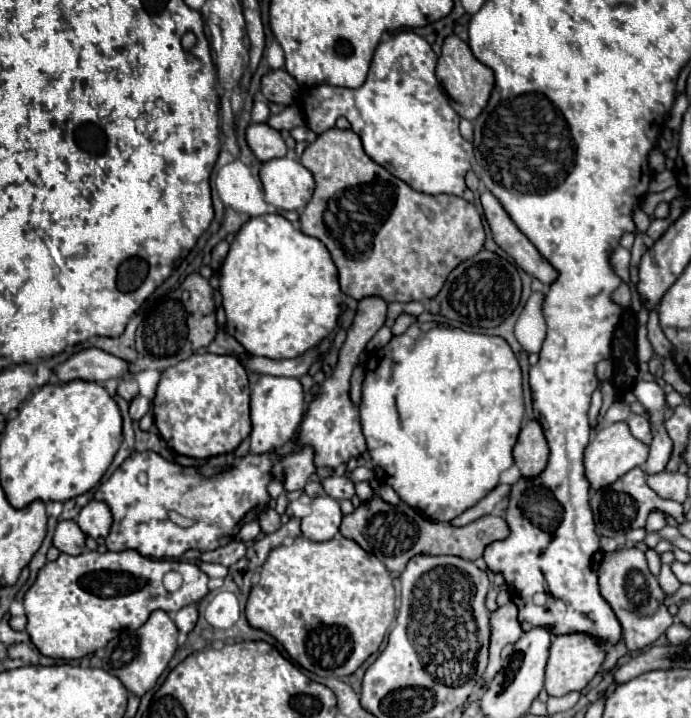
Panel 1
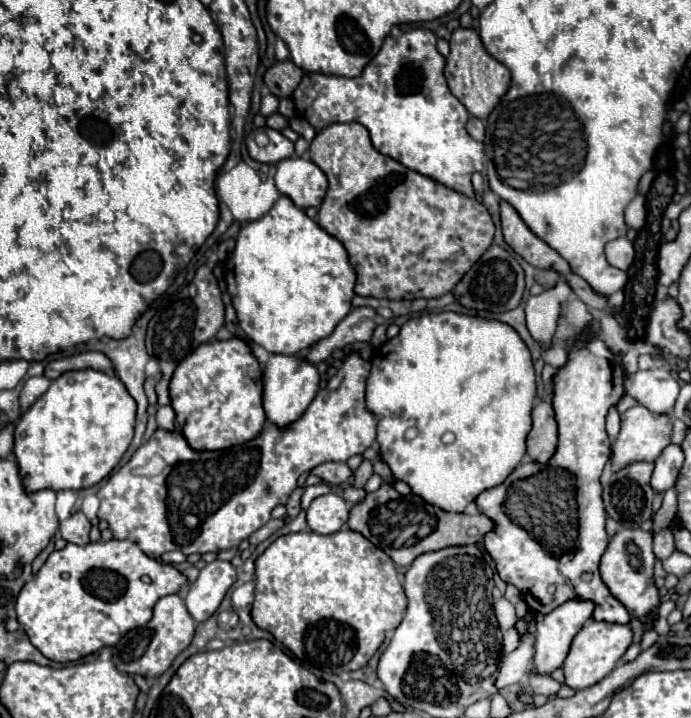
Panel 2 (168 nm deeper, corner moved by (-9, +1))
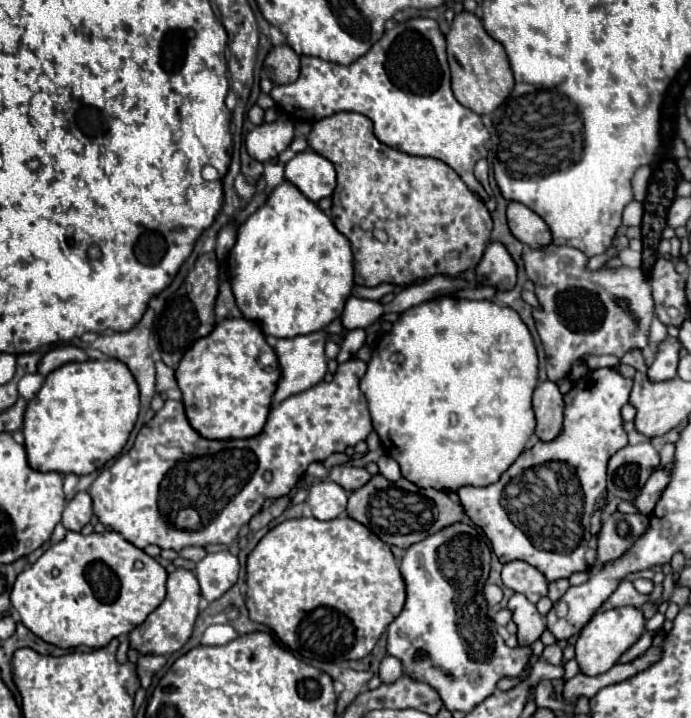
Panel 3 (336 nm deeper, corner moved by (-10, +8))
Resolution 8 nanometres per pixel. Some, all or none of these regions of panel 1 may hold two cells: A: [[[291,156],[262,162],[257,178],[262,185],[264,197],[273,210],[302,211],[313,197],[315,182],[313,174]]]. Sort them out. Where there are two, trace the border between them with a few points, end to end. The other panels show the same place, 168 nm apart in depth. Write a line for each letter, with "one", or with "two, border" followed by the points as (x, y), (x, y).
A: one

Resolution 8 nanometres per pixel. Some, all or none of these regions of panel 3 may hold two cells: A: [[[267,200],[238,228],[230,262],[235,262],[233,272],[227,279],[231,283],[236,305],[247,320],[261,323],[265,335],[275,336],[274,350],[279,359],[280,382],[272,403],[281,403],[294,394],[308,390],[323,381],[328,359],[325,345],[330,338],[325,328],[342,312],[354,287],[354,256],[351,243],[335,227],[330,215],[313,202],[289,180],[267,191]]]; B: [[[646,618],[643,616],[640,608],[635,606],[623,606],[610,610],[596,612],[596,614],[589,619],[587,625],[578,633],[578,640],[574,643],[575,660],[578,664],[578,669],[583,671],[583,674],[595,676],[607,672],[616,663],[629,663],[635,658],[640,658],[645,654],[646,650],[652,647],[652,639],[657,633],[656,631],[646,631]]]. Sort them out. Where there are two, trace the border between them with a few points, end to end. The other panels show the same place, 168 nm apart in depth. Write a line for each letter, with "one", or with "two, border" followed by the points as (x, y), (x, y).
A: two, border (324, 329), (296, 334), (293, 337), (280, 337), (278, 339)
B: two, border (645, 630), (618, 658), (618, 662)

